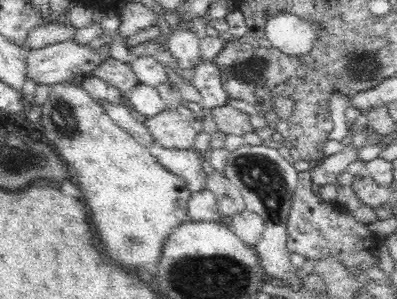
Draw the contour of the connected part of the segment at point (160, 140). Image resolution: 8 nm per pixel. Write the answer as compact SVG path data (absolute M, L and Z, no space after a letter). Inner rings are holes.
M167 107L158 116L147 118L144 125L160 147L186 150L194 147L197 136L194 123L175 109Z

